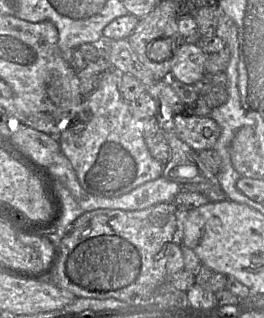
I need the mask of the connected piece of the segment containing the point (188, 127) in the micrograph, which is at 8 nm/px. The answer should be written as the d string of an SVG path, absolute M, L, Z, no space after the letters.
M179 114L173 120L177 136L197 152L213 149L221 134L220 126L210 116Z

